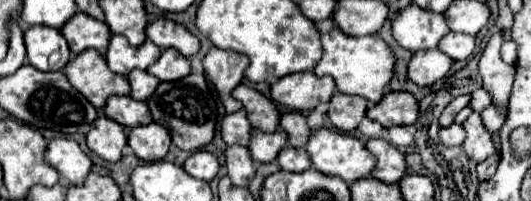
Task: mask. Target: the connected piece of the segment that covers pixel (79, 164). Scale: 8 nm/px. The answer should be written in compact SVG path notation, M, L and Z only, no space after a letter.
M65 137L49 141L45 159L61 173L61 179L69 181L71 185L83 185L87 173L93 167L93 161L85 151L81 151L77 141Z

